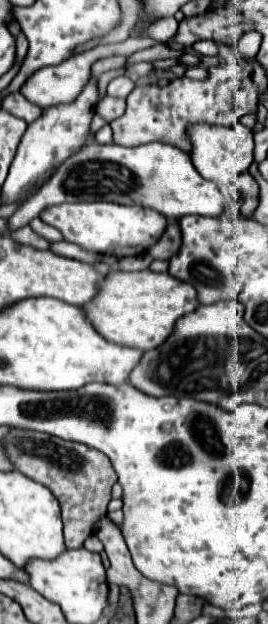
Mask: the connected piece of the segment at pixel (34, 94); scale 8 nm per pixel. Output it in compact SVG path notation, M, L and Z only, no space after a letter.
M142 36L142 38L128 38L120 44L108 44L108 46L98 46L94 50L88 50L88 52L82 52L70 60L64 60L56 66L48 66L48 68L40 68L36 70L34 74L28 76L28 80L24 82L24 86L20 88L20 92L24 94L26 100L30 100L32 104L40 106L40 108L48 108L48 106L54 106L54 104L60 104L60 102L72 102L78 92L82 92L84 84L88 82L90 78L90 66L98 60L98 58L106 58L106 56L114 56L114 54L124 54L124 56L130 56L138 50L144 50L144 48L150 48L150 46L156 46L158 42L152 40L150 36Z

